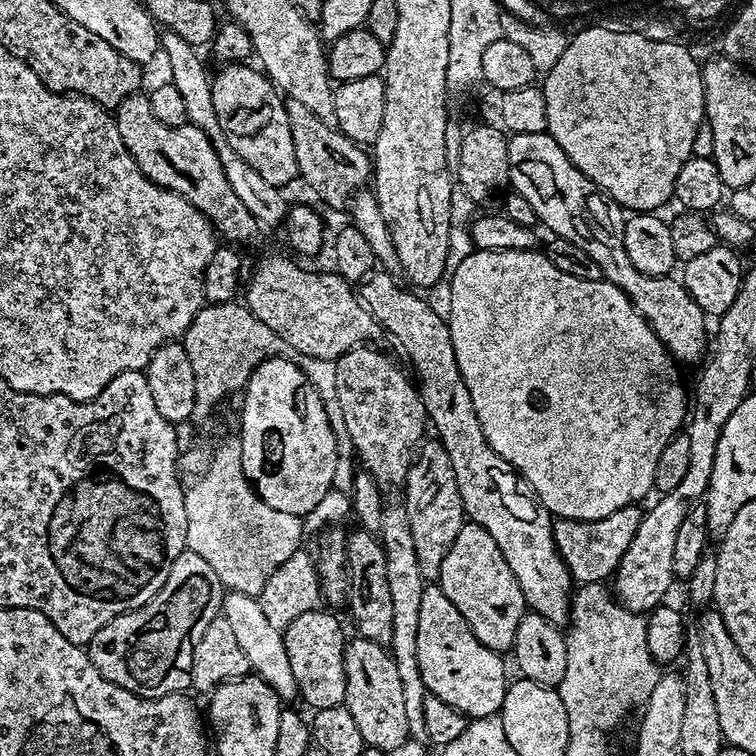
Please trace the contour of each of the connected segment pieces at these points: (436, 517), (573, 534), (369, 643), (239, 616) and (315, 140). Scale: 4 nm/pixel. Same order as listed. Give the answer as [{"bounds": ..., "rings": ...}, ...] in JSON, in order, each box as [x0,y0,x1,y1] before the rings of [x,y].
[{"bounds":[403,438,466,581],"rings":[[[428,438],[421,443],[408,468],[403,487],[408,488],[406,507],[410,518],[410,534],[414,534],[414,550],[418,554],[418,570],[425,581],[439,581],[442,558],[450,554],[450,546],[454,546],[454,538],[458,538],[458,530],[462,530],[466,522],[454,466],[450,462],[450,454],[440,445],[439,439]]]},{"bounds":[552,503,641,585],"rings":[[[630,503],[622,510],[614,510],[614,514],[606,514],[606,518],[591,522],[557,519],[552,526],[552,537],[556,549],[564,560],[564,565],[572,573],[572,579],[577,585],[599,584],[609,579],[610,573],[616,569],[622,554],[636,537],[640,525],[641,509],[635,503]]]},{"bounds":[344,638,410,754],"rings":[[[363,638],[349,639],[344,645],[344,673],[346,674],[346,694],[344,707],[354,714],[354,722],[358,722],[358,730],[362,730],[362,738],[369,748],[378,748],[391,754],[410,738],[410,729],[406,722],[406,701],[402,699],[402,678],[398,678],[398,666],[392,653],[385,645],[376,644],[373,640]]]},{"bounds":[222,591,298,702],"rings":[[[229,591],[224,597],[224,607],[222,615],[226,622],[230,622],[230,627],[234,629],[235,636],[238,637],[238,646],[248,659],[249,669],[260,679],[265,680],[281,701],[292,702],[298,696],[294,670],[290,670],[290,658],[286,654],[284,637],[282,632],[270,626],[269,619],[262,612],[259,599],[255,596],[247,596],[241,592]]]},{"bounds":[284,99,374,208],"rings":[[[285,99],[284,108],[288,112],[290,138],[294,138],[294,158],[298,162],[299,179],[304,179],[330,207],[340,208],[344,203],[345,207],[353,193],[363,189],[367,185],[364,183],[367,180],[369,183],[373,175],[374,164],[369,153],[367,156],[364,153],[367,151],[361,145],[346,138],[346,134],[339,132],[333,125],[322,122],[322,118],[302,106],[302,102]]]}]

